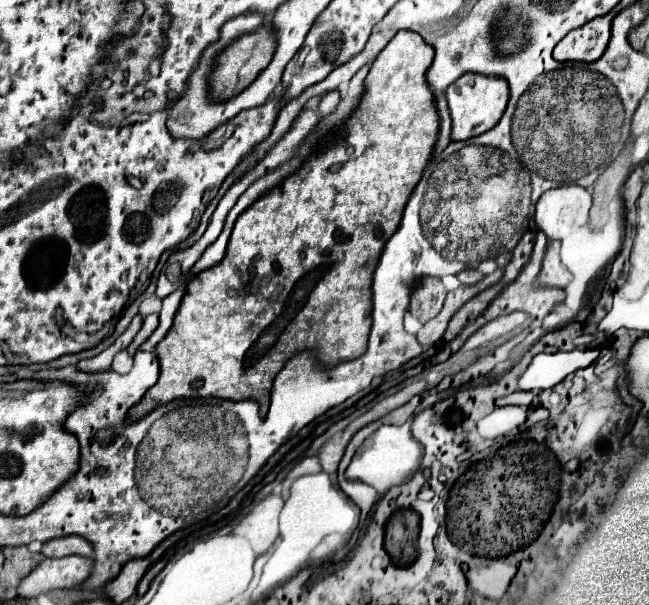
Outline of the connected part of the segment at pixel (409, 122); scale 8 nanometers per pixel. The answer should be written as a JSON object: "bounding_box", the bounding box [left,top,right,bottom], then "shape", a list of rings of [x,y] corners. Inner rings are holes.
{"bounding_box":[128,30,440,422],"shape":[[[400,30],[390,42],[388,46],[376,56],[366,80],[364,80],[364,94],[362,100],[358,102],[358,106],[354,108],[354,112],[348,116],[346,122],[342,122],[336,130],[328,132],[320,144],[316,144],[314,152],[302,162],[302,166],[290,174],[288,178],[284,178],[278,186],[274,186],[270,192],[262,194],[250,208],[246,208],[240,218],[234,224],[232,236],[228,240],[228,248],[226,248],[226,256],[222,258],[222,262],[218,262],[216,266],[192,276],[186,282],[186,294],[182,298],[182,304],[174,316],[174,324],[168,330],[168,334],[158,342],[156,346],[156,354],[160,360],[160,378],[158,382],[144,394],[144,398],[134,404],[128,412],[128,422],[134,422],[142,416],[146,416],[150,410],[154,410],[160,404],[166,404],[170,400],[178,400],[178,398],[194,398],[194,396],[216,396],[216,398],[230,398],[230,400],[246,400],[252,398],[260,404],[260,416],[264,418],[264,414],[268,412],[268,404],[270,404],[270,392],[272,392],[272,382],[276,378],[276,374],[282,370],[282,366],[286,364],[286,360],[300,348],[310,348],[318,352],[318,360],[324,366],[332,366],[344,360],[352,360],[358,358],[366,352],[366,344],[368,344],[368,334],[370,334],[370,326],[372,326],[372,276],[374,276],[374,268],[378,266],[380,254],[386,246],[386,242],[390,240],[392,232],[396,232],[396,228],[400,226],[400,218],[404,212],[404,206],[412,194],[412,190],[416,188],[416,184],[422,178],[422,172],[426,168],[426,164],[430,162],[430,156],[434,152],[436,146],[436,138],[438,138],[438,130],[440,130],[440,116],[436,110],[436,102],[432,96],[432,90],[426,82],[426,72],[430,68],[434,60],[434,48],[430,44],[426,44],[418,34],[408,32],[408,30]],[[248,286],[246,296],[250,292],[256,292],[252,300],[246,300],[246,296],[240,296],[240,290]],[[288,338],[304,338],[300,340],[302,346],[296,348],[286,348],[280,352],[278,342],[280,340],[288,340]]]}

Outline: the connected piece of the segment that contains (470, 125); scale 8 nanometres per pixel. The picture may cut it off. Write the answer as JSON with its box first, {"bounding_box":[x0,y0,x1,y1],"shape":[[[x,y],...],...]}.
{"bounding_box":[446,72,510,140],"shape":[[[466,72],[452,86],[448,86],[446,96],[450,106],[450,116],[452,116],[452,140],[468,140],[496,126],[496,122],[502,118],[506,110],[510,88],[506,78],[502,76],[482,76],[482,74]]]}

